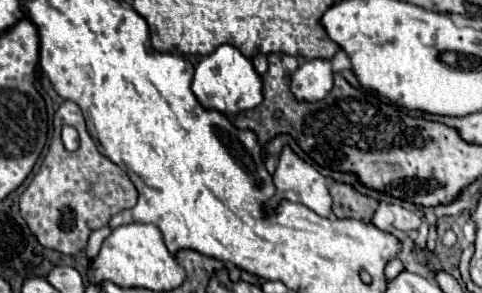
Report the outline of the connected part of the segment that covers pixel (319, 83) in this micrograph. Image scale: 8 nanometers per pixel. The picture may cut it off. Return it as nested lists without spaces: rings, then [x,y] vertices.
[[[313,59],[301,65],[291,77],[291,91],[297,101],[321,101],[333,89],[331,63],[325,59]]]

